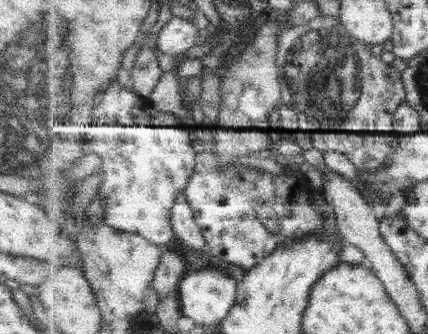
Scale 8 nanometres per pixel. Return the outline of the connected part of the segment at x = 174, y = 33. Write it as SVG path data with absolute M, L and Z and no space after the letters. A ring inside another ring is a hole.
M171 16L170 20L158 32L156 44L161 53L181 55L193 46L197 46L199 28L187 19Z

